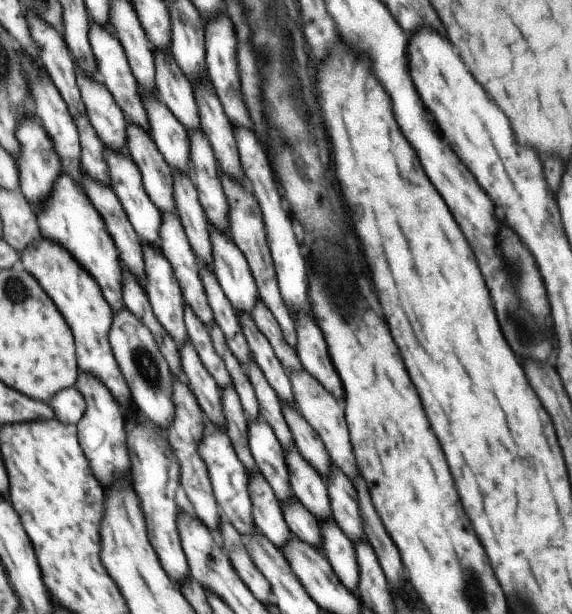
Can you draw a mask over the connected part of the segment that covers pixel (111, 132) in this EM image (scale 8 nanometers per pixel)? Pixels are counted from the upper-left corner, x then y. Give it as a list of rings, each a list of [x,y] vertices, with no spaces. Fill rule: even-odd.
[[[76,67],[76,82],[84,111],[97,137],[107,149],[125,151],[127,119],[107,88],[97,77],[90,78]]]

